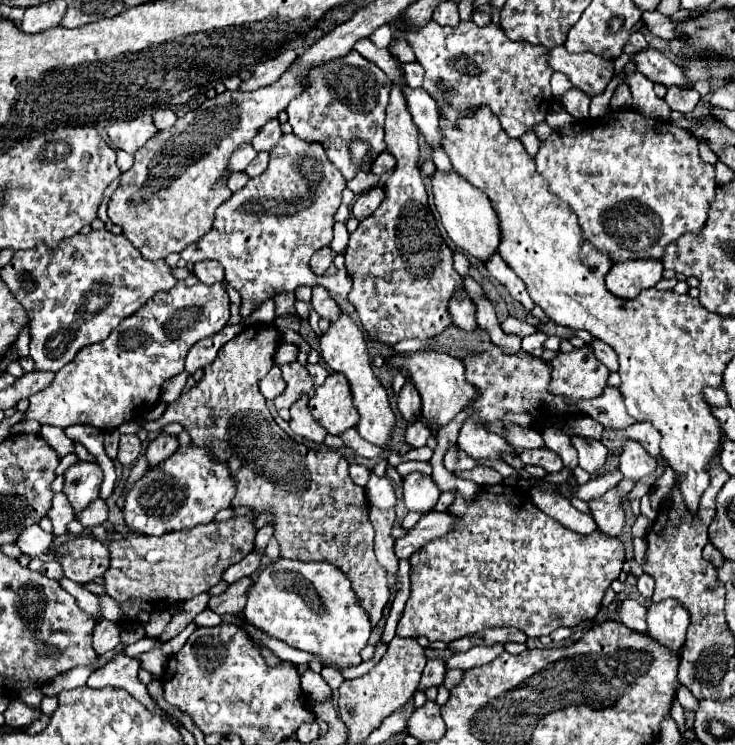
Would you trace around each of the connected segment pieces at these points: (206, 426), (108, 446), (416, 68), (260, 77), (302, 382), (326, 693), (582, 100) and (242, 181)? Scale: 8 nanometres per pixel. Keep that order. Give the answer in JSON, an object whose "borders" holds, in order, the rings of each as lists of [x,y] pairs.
{"borders":[[[[267,324],[245,326],[239,336],[223,344],[219,356],[207,364],[205,376],[189,392],[183,392],[175,402],[171,402],[165,414],[155,422],[129,422],[135,424],[133,434],[143,426],[147,432],[159,432],[159,426],[169,422],[179,422],[191,434],[195,446],[205,446],[217,460],[227,460],[235,472],[239,484],[239,494],[235,494],[235,504],[245,504],[257,512],[273,512],[275,538],[281,546],[281,558],[301,560],[301,562],[329,562],[337,566],[353,584],[361,606],[371,616],[373,626],[381,620],[381,612],[389,602],[389,586],[383,566],[375,560],[373,552],[373,526],[367,520],[367,500],[365,490],[349,478],[349,462],[335,450],[311,450],[289,438],[273,420],[267,410],[265,396],[259,390],[261,378],[273,368],[273,352],[283,342],[283,334]]],[[[117,429],[106,432],[104,435],[104,447],[107,456],[115,460],[117,457],[120,434]]],[[[411,62],[411,64],[403,64],[403,72],[405,72],[405,78],[407,78],[407,84],[411,88],[419,88],[423,84],[423,66],[419,62]]],[[[285,50],[283,54],[279,54],[279,56],[275,56],[275,58],[267,60],[267,62],[257,64],[257,68],[251,72],[251,78],[243,80],[239,90],[249,92],[249,90],[257,90],[257,88],[273,84],[275,80],[279,80],[279,76],[285,70],[289,70],[289,66],[293,64],[295,58],[297,58],[297,54],[293,50]]],[[[297,360],[291,362],[291,364],[283,364],[279,368],[281,368],[281,374],[283,374],[283,380],[287,382],[287,392],[283,392],[283,396],[275,398],[275,408],[277,410],[291,408],[291,404],[301,394],[307,394],[309,388],[313,386],[313,380],[311,380],[307,368],[303,364],[299,364]]],[[[307,670],[307,672],[303,674],[303,678],[301,678],[301,688],[303,688],[303,692],[305,692],[309,698],[313,698],[315,702],[325,702],[325,700],[331,698],[331,688],[323,682],[321,674],[315,674],[315,672],[311,672],[311,670]]],[[[571,88],[563,96],[557,96],[557,100],[563,104],[563,108],[573,116],[573,118],[587,118],[589,116],[589,96]]],[[[235,172],[235,174],[231,174],[229,180],[227,180],[227,188],[229,188],[231,192],[237,192],[237,190],[241,190],[241,188],[247,184],[247,180],[249,180],[249,176],[247,176],[245,172]]]]}

